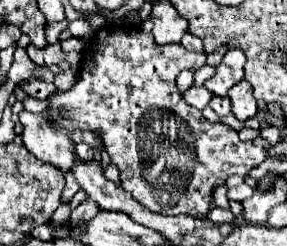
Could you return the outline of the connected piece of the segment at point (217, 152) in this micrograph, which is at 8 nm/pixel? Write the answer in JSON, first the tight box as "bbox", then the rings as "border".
{"bbox":[19,24,271,218],"border":[[[107,24],[97,30],[83,50],[83,62],[79,80],[71,90],[61,92],[51,98],[51,108],[43,114],[31,114],[23,110],[19,120],[23,124],[23,144],[41,162],[59,168],[63,174],[73,166],[75,144],[67,138],[73,130],[99,130],[103,144],[121,172],[121,186],[143,206],[157,214],[189,214],[193,218],[207,218],[215,208],[213,190],[231,174],[247,176],[251,168],[259,166],[267,156],[271,144],[263,138],[249,142],[239,140],[237,132],[227,124],[213,124],[203,118],[199,110],[187,106],[183,96],[177,92],[175,78],[181,70],[201,68],[205,64],[205,54],[195,54],[185,50],[180,43],[159,45],[151,34],[143,34],[139,28],[121,28],[115,32],[115,24]]]}

